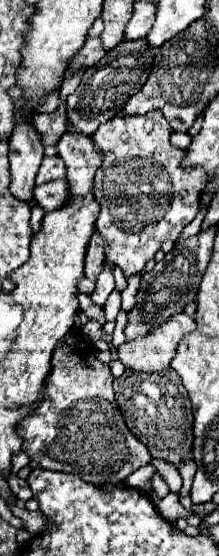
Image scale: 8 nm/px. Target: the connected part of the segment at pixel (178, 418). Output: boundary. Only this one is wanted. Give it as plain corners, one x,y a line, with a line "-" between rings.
179,313
159,327
153,327
145,337
125,341
117,347
117,359
125,365
125,373
113,381
113,391
119,409
123,409
125,423
131,433
151,449
153,457
167,459
175,467
179,467
183,457
191,455
193,411
179,375
171,369
171,359
175,357
177,341
191,331
195,331
195,321

